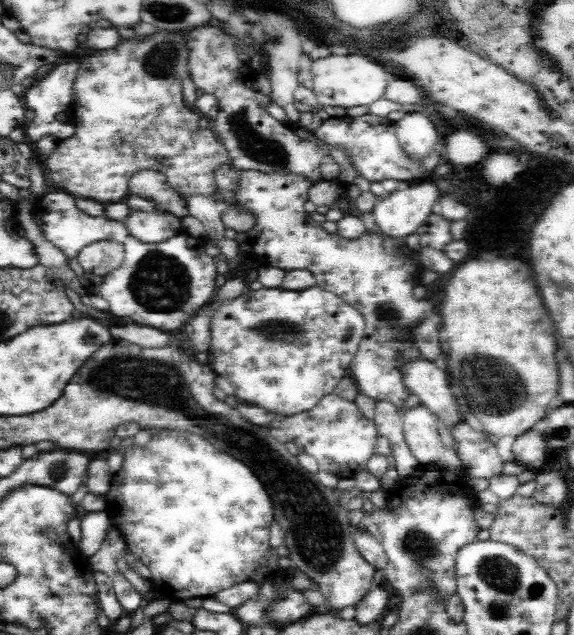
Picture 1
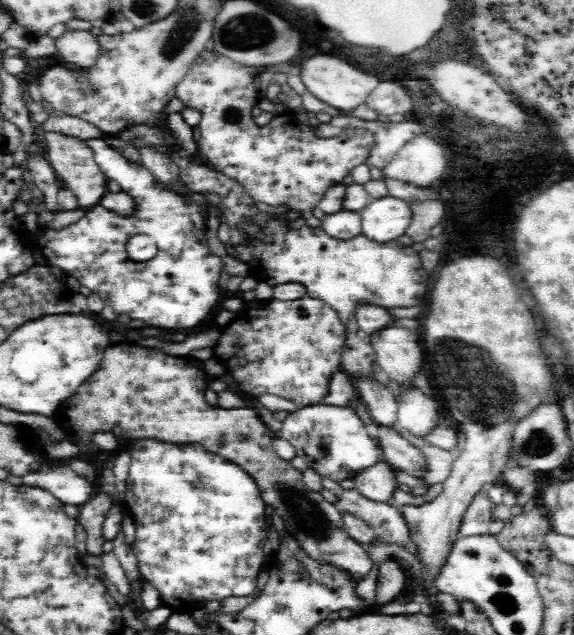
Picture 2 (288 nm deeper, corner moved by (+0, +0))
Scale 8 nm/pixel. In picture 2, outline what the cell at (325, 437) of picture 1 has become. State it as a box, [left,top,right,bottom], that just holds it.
[278,406,380,482]

